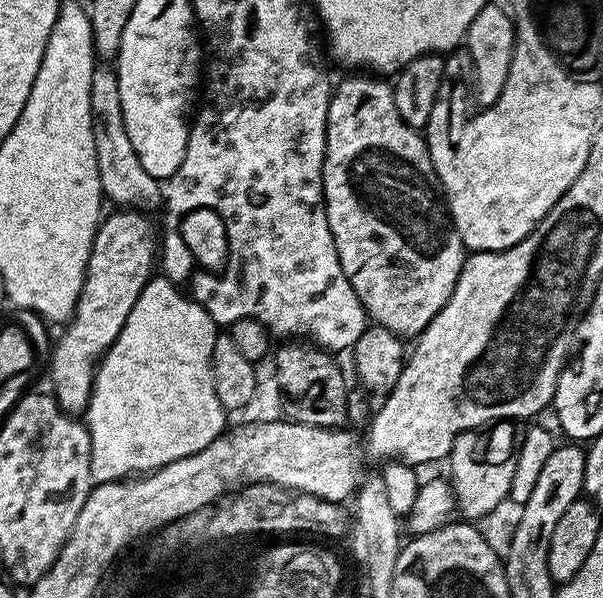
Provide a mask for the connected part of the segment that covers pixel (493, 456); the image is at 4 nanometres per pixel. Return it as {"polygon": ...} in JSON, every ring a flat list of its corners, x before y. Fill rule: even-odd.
{"polygon":[[498,420,495,424,473,428,455,438,447,457,447,476,451,481,456,511,462,512,466,521,479,521,484,515,490,514,499,502,509,498,522,437,522,429,514,421]]}

